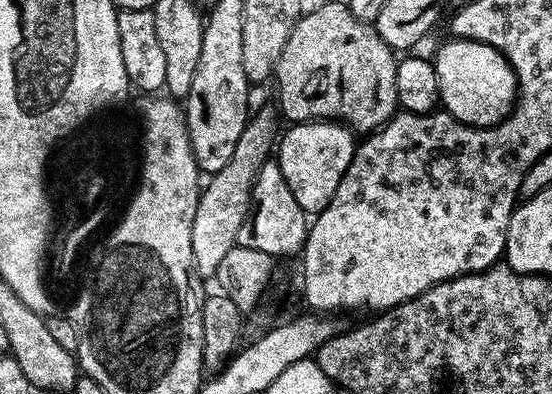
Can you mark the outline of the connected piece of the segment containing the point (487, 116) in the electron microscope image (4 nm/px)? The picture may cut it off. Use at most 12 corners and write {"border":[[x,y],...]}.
{"border":[[456,37],[432,58],[445,113],[496,126],[520,94],[495,46]]}

